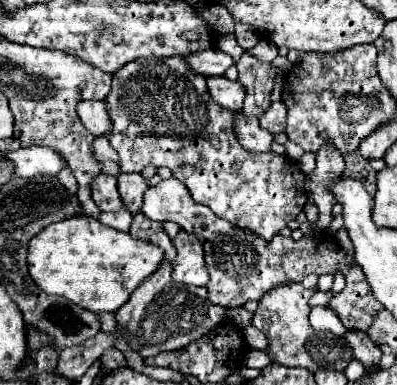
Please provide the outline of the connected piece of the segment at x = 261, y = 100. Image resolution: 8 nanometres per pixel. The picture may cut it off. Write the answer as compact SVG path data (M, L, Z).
M246 52L238 60L236 68L240 72L238 82L246 88L246 100L242 112L246 112L246 116L248 114L260 116L270 106L270 92L278 70L272 64L260 62Z

